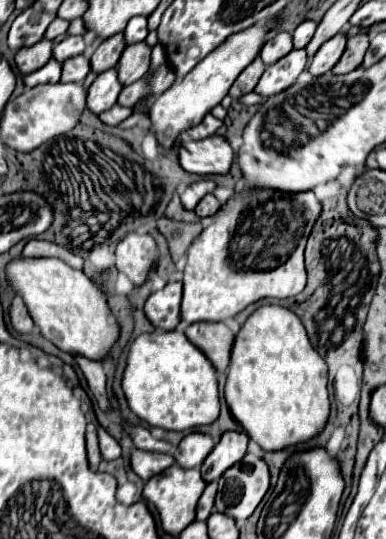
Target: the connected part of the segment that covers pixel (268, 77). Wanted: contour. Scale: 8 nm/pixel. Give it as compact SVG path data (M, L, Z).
M291 50L285 58L281 58L275 64L265 68L255 92L265 98L283 92L297 80L297 76L305 70L305 66L307 66L307 52Z

